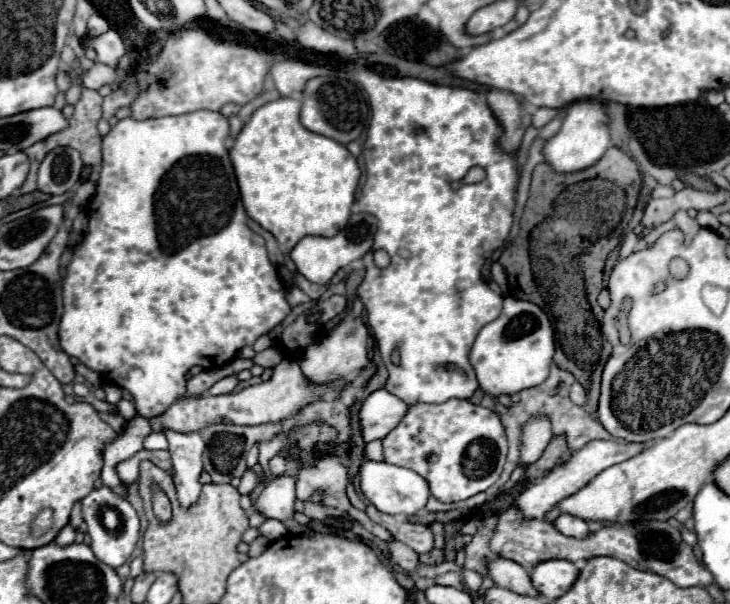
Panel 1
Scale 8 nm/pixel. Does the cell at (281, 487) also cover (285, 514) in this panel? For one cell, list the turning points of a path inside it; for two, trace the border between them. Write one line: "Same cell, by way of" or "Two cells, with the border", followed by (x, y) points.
Same cell, by way of (283, 501)

